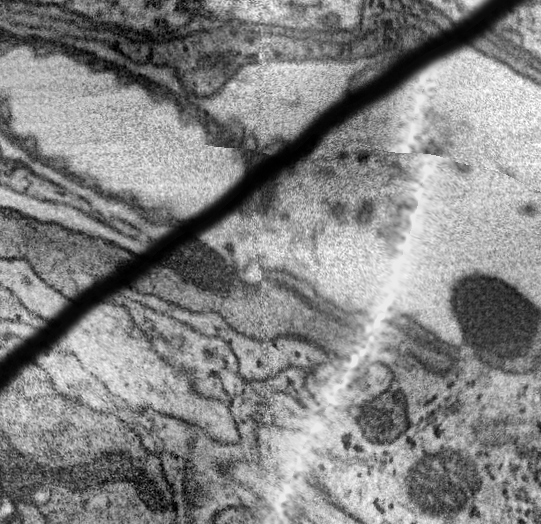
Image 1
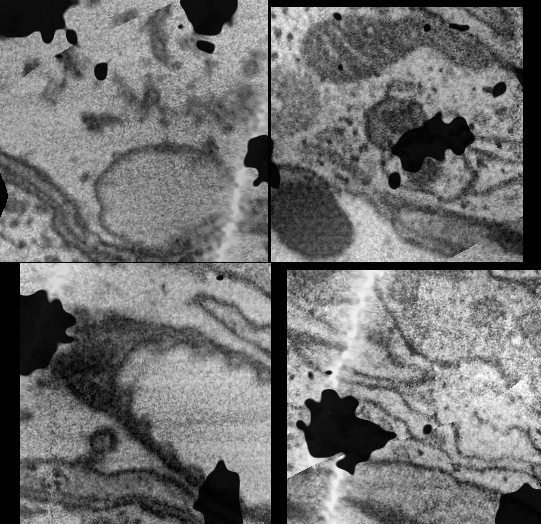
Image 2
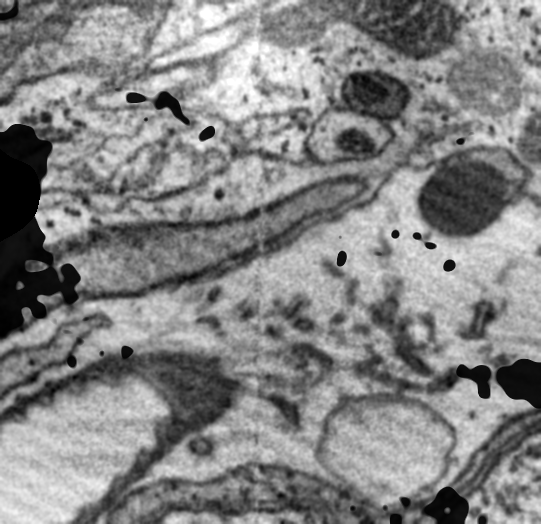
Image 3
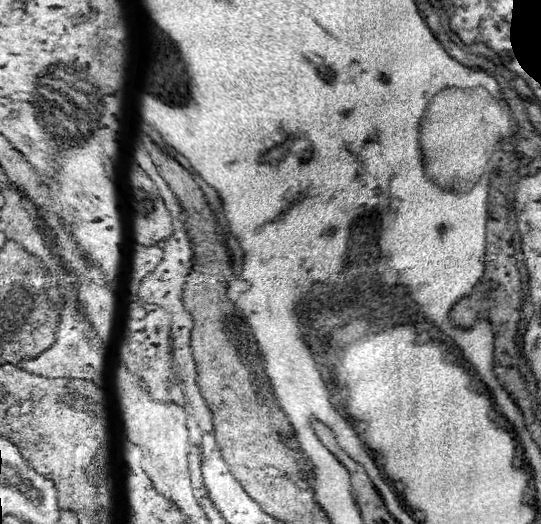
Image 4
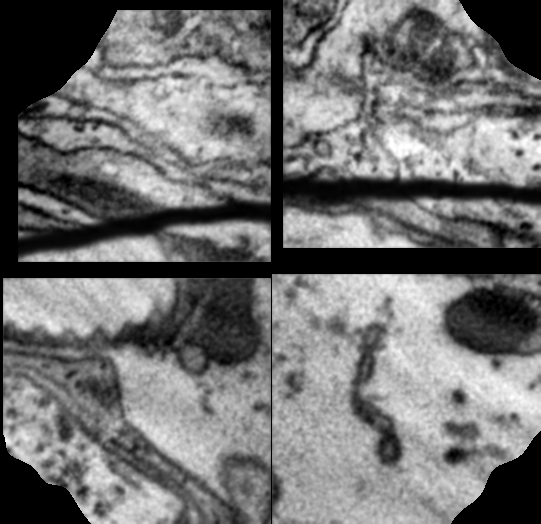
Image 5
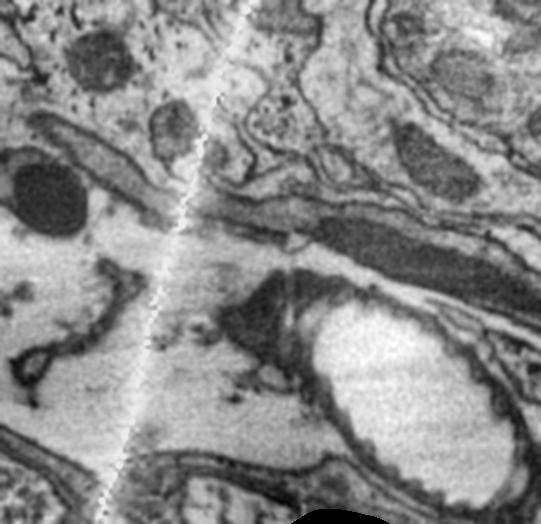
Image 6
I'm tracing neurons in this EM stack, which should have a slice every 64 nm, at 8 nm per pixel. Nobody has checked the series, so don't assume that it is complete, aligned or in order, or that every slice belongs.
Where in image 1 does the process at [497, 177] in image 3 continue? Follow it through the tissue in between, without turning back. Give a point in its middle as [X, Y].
[507, 330]

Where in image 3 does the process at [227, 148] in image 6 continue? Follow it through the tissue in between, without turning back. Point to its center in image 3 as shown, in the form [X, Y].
[349, 134]

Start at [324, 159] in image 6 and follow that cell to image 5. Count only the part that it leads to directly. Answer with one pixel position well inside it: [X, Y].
[294, 165]

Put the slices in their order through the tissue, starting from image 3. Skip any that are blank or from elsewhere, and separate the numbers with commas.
3, 2, 4, 1, 5, 6

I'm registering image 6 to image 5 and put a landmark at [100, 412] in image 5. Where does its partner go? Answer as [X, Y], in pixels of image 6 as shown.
[323, 496]

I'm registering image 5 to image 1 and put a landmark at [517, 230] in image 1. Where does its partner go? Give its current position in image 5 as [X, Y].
[456, 403]

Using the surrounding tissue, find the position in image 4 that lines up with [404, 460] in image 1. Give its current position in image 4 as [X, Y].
[104, 136]

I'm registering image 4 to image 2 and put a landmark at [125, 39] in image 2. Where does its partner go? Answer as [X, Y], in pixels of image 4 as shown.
[304, 117]

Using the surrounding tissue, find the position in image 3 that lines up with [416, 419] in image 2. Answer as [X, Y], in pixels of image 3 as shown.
[129, 144]

